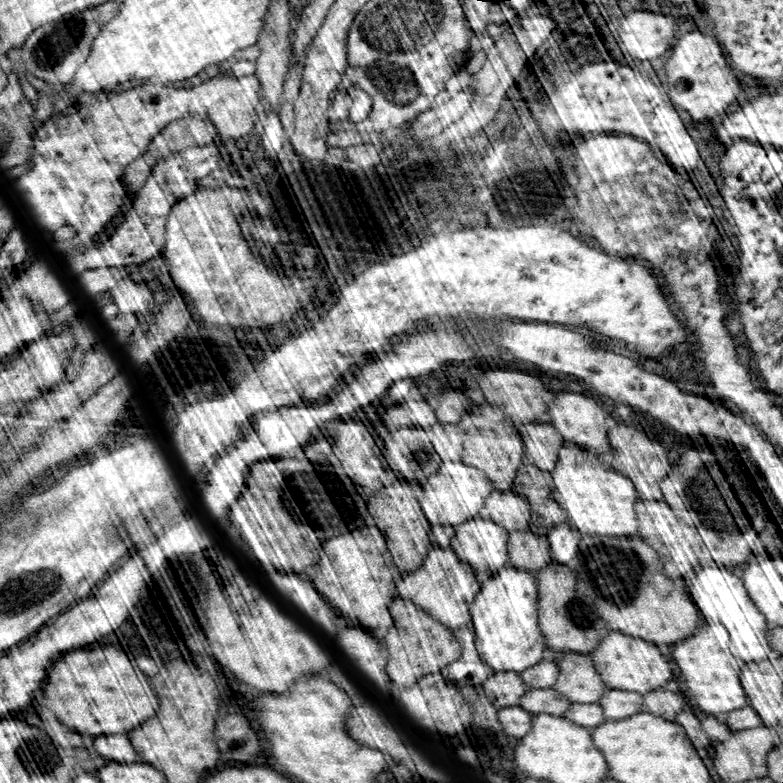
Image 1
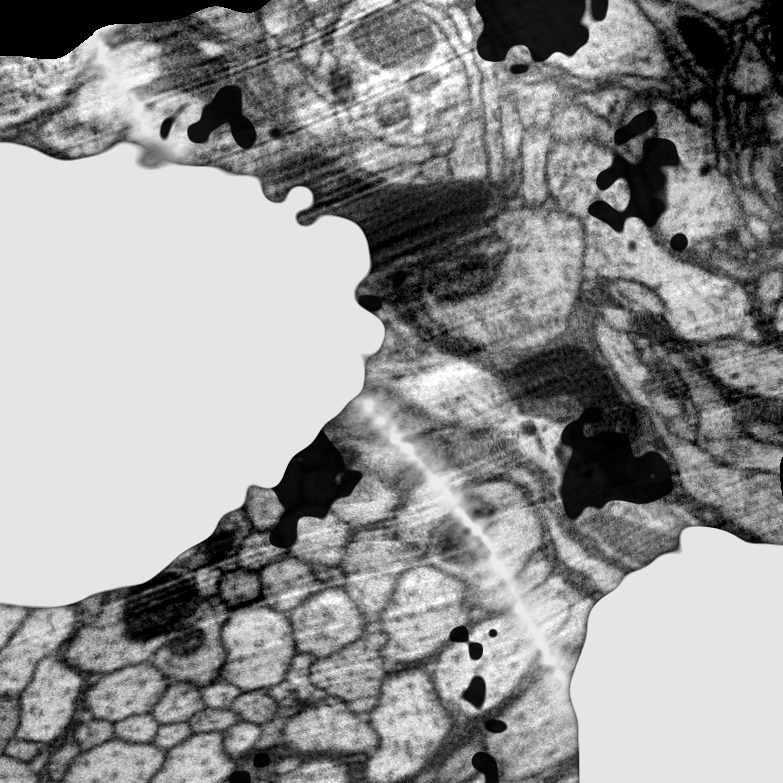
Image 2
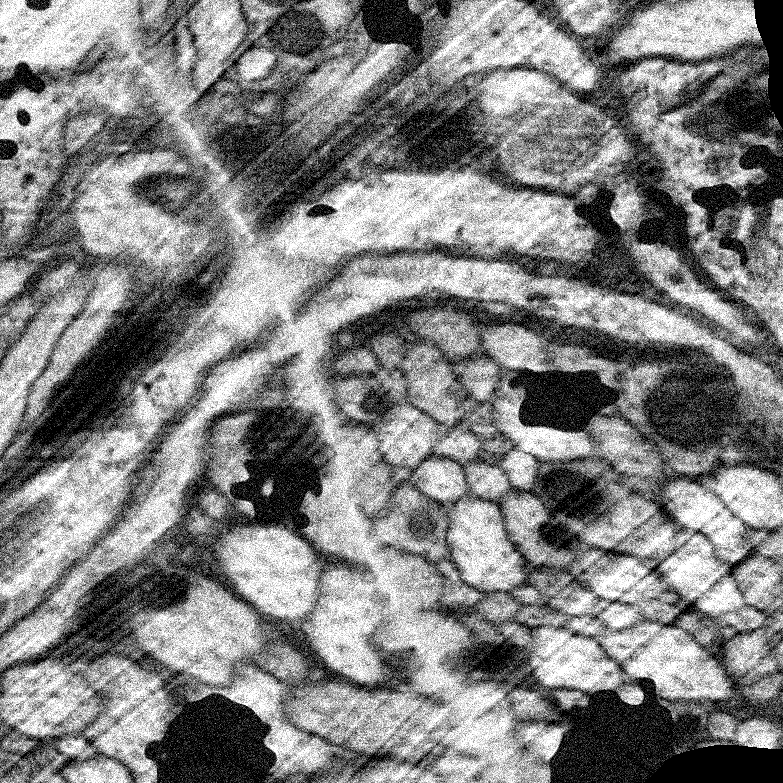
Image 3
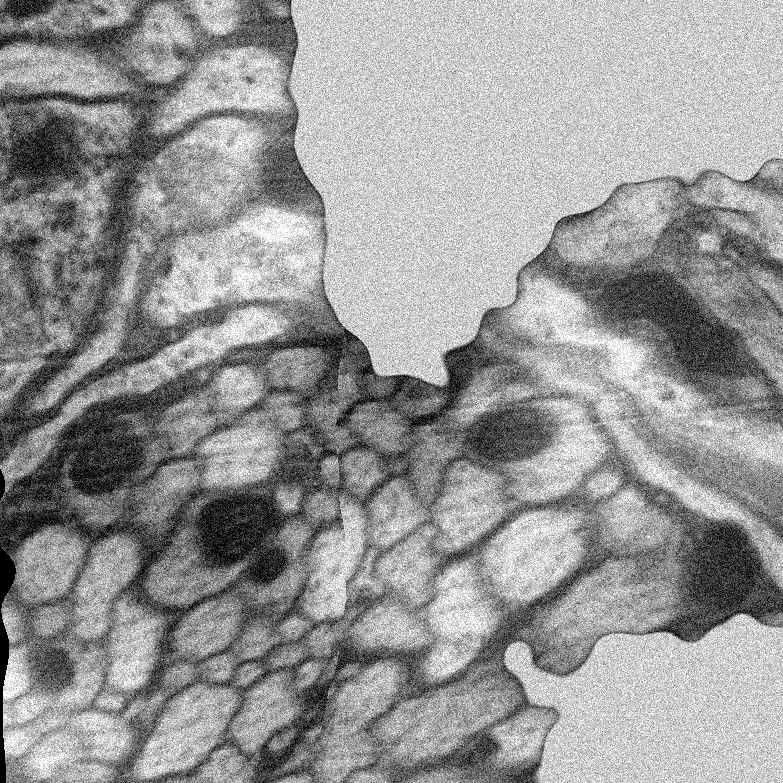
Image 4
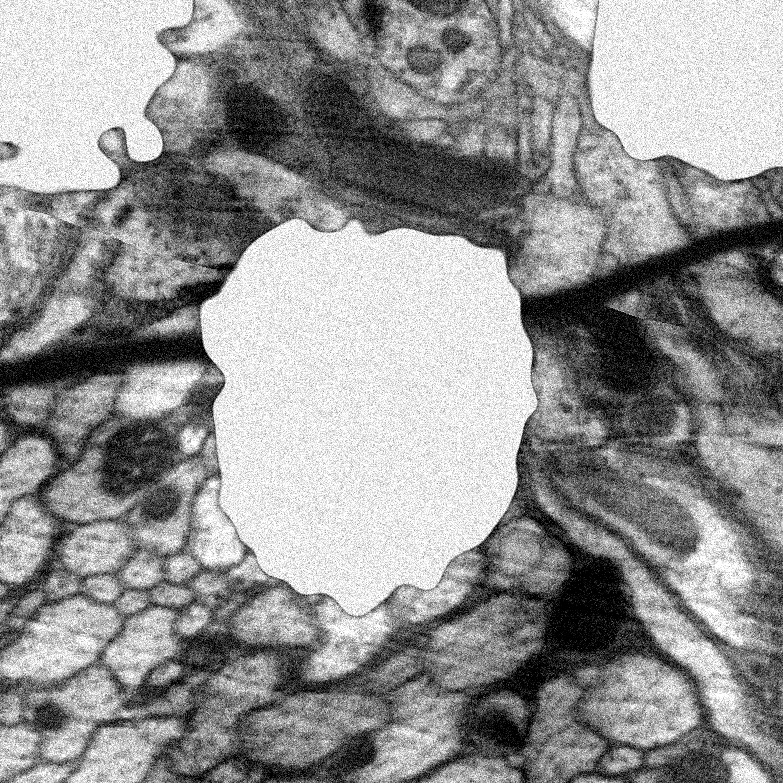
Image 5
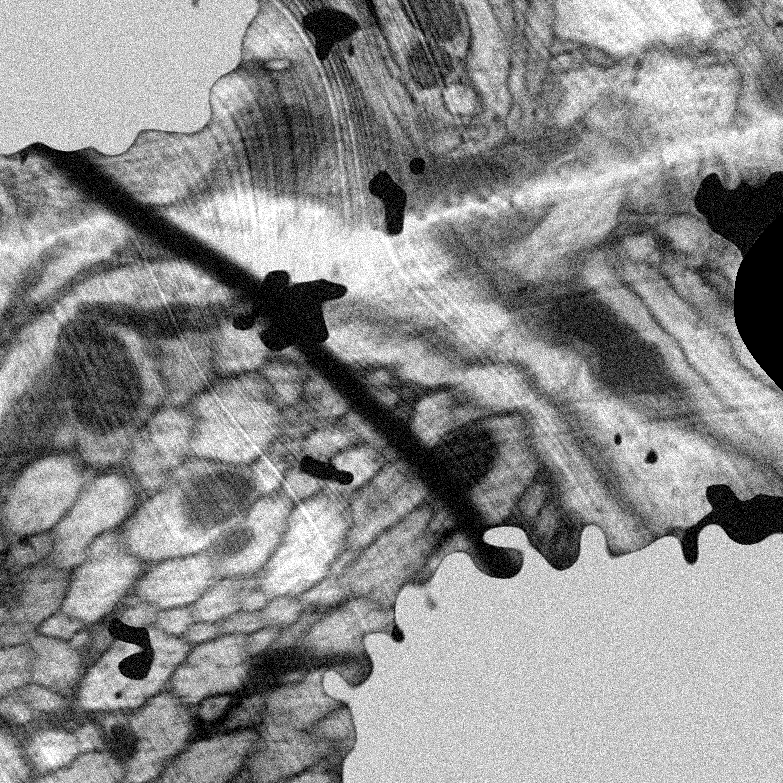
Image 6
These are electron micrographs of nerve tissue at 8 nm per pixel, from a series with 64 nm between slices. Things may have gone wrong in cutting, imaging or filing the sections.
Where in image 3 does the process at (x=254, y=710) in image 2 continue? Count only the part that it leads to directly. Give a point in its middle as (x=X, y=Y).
(x=494, y=608)

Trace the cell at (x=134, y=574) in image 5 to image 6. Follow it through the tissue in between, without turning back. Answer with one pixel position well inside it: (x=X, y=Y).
(x=224, y=600)

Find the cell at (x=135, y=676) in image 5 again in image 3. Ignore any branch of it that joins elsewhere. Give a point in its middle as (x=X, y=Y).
(x=562, y=660)

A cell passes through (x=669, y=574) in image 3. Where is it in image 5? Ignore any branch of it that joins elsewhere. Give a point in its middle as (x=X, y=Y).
(x=21, y=546)

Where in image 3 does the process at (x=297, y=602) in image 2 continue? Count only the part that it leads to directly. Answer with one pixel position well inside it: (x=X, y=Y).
(x=444, y=480)

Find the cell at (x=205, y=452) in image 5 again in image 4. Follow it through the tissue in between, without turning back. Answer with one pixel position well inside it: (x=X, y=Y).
(x=323, y=506)

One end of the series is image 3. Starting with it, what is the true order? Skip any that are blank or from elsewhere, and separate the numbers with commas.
3, 6, 1, 4, 2, 5

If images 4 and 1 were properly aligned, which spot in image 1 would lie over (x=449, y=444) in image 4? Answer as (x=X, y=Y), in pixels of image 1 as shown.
(x=388, y=511)

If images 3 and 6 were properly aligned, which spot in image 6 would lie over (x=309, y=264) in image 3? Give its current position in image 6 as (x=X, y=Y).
(x=413, y=294)

